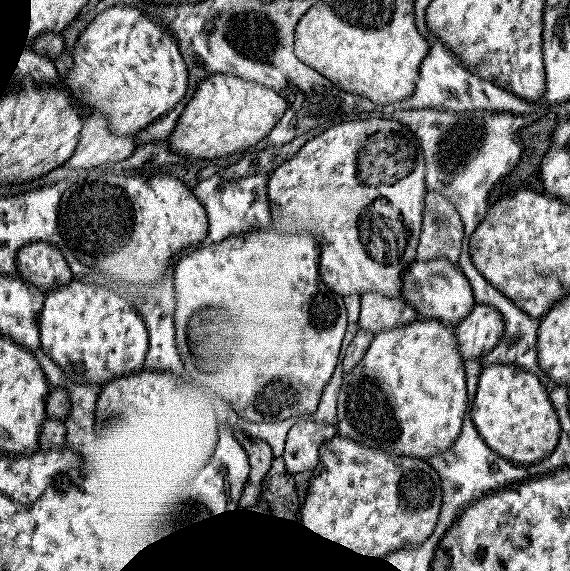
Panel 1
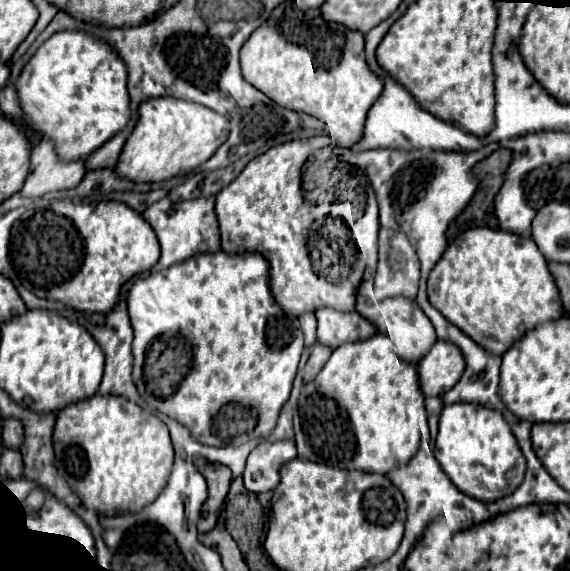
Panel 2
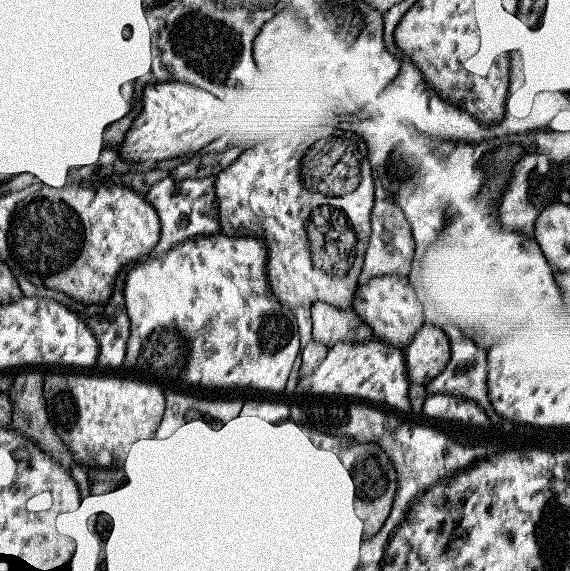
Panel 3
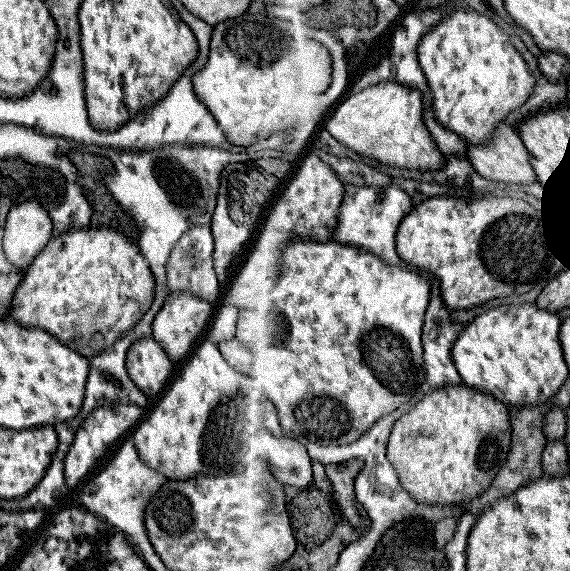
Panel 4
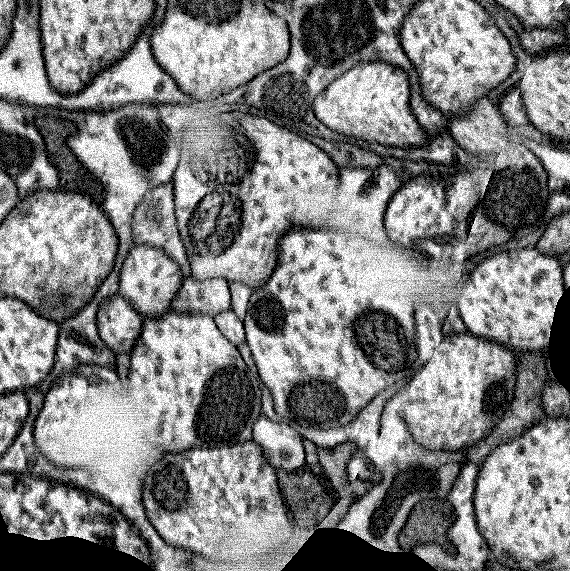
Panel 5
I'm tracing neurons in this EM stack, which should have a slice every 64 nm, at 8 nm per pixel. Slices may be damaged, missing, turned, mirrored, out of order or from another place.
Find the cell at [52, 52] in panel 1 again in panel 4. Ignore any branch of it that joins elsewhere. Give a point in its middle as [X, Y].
[555, 66]

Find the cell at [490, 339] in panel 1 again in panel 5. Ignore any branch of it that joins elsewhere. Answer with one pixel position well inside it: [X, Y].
[120, 325]

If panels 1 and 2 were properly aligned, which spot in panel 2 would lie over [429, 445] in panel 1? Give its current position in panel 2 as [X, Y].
[389, 463]

